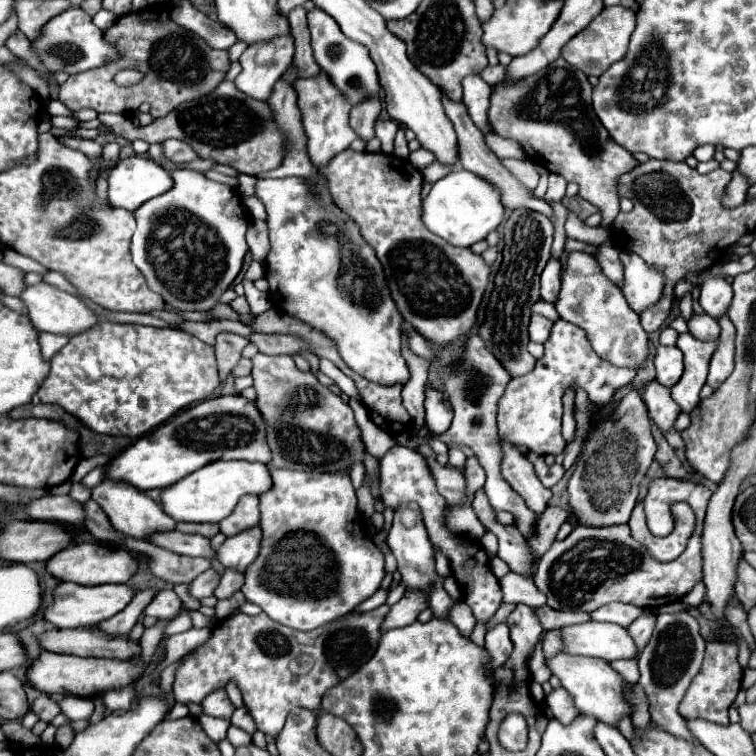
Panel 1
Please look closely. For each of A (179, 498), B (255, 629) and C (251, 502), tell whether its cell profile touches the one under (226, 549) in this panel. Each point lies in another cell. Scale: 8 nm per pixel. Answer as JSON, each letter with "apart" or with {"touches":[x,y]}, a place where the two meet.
{"A":"apart","B":"apart","C":{"touches":[242,530]}}

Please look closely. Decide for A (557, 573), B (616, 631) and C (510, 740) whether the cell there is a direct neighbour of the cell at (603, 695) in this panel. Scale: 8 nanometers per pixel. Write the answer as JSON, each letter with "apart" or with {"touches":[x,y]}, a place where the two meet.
{"A":"apart","B":{"touches":[587,656]},"C":"apart"}

